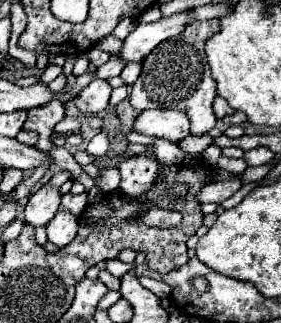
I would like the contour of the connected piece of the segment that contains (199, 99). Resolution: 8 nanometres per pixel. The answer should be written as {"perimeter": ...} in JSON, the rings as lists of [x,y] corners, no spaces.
{"perimeter":[[[219,20],[193,22],[181,36],[161,42],[145,60],[137,82],[131,86],[131,106],[137,112],[169,106],[185,112],[191,121],[191,135],[201,136],[214,128],[217,117],[213,114],[215,80],[211,76],[209,64],[205,60],[205,42],[219,30]]]}

